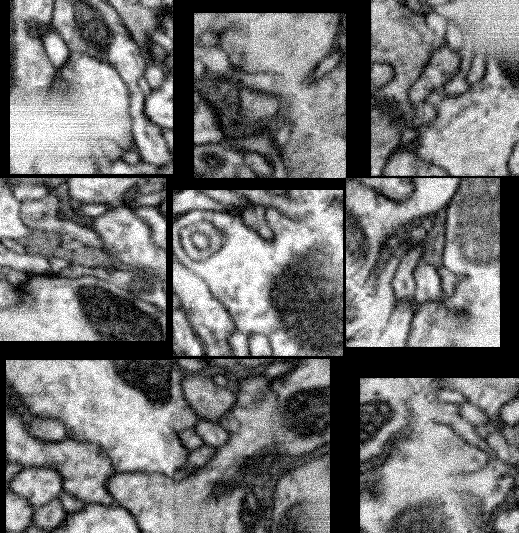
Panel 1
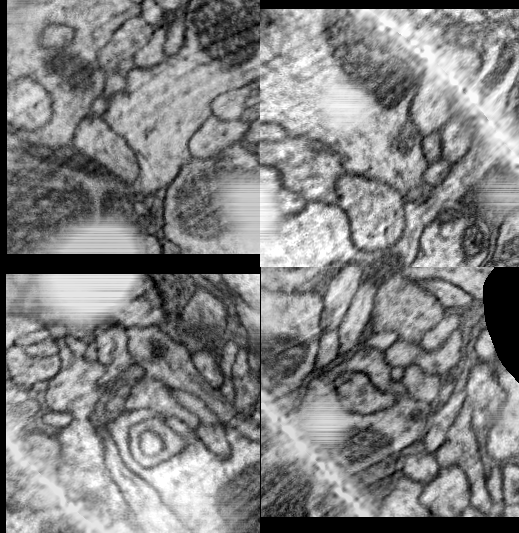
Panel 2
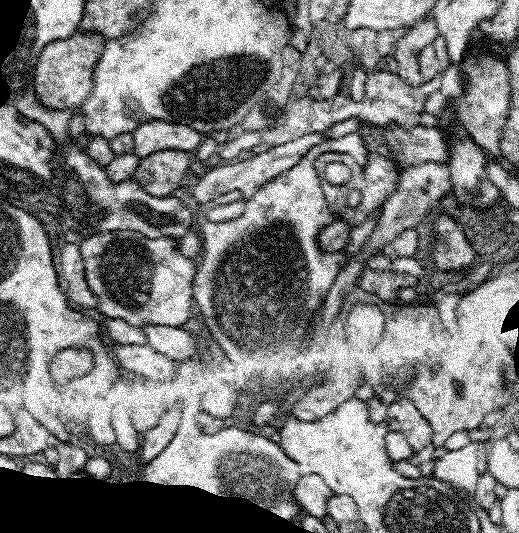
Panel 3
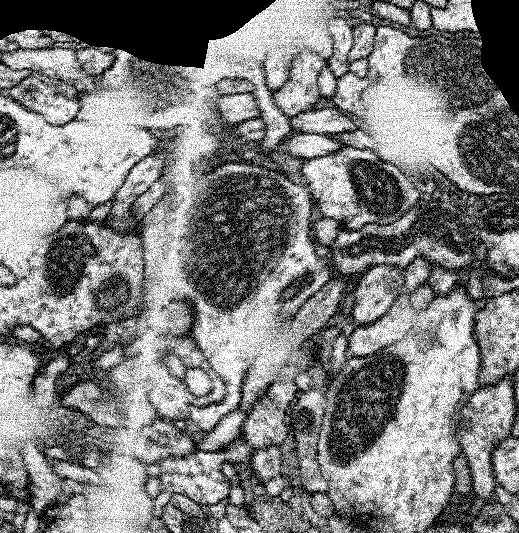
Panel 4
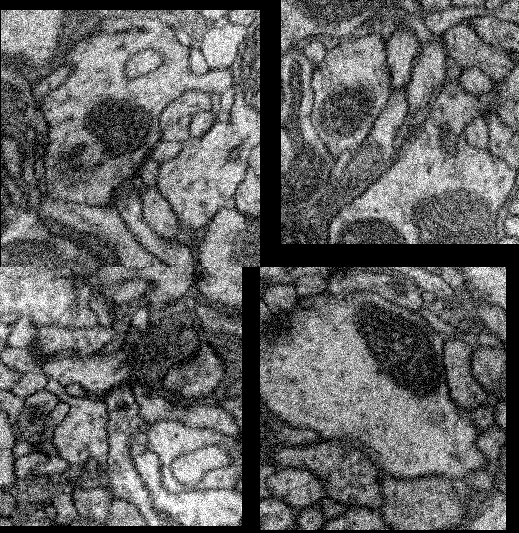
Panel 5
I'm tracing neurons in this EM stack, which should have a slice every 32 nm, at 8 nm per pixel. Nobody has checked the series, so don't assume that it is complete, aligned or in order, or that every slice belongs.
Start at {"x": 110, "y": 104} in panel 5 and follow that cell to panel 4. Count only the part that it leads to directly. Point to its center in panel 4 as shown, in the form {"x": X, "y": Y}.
{"x": 60, "y": 277}

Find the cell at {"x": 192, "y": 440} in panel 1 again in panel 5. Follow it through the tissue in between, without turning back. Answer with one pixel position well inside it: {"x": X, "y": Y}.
{"x": 485, "y": 417}

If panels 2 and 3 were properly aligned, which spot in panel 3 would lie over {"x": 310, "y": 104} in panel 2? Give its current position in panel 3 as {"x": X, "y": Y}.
{"x": 185, "y": 23}

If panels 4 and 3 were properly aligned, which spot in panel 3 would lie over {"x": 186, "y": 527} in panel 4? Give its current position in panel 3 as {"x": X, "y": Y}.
{"x": 418, "y": 53}

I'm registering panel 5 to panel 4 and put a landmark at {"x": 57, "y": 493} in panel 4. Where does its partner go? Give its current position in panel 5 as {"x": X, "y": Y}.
{"x": 103, "y": 301}

